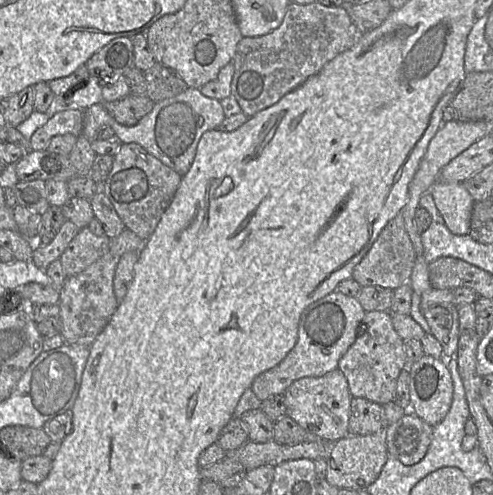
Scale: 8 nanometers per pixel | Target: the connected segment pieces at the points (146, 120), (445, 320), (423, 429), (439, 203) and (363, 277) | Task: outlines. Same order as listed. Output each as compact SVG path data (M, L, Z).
M188 87L177 96L155 103L151 112L134 126L121 125L107 112L102 103L94 104L84 110L82 135L93 141L98 139L98 131L101 127L110 127L120 143L139 144L163 164L183 176L193 163L203 133L218 129L225 117L219 100L204 96L197 88Z
M431 287L421 294L420 309L430 327L430 333L442 346L442 359L455 358L459 340L459 316L453 290Z
M411 411L384 430L389 457L404 465L414 465L425 456L432 440L433 427Z
M437 180L428 192L449 231L456 235L469 234L475 201L463 184Z
M401 212L382 229L369 251L354 267L352 279L364 286L381 286L396 289L408 283L415 264L415 250L407 233Z

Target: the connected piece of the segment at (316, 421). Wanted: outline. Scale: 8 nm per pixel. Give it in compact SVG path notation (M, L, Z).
M336 368L320 377L304 377L293 382L284 392L286 415L306 432L334 443L348 434L352 395L346 377Z

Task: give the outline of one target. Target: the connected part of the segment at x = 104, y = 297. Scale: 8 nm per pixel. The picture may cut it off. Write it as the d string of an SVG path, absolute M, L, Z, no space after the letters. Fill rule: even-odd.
M108 252L81 273L67 277L59 288L61 335L65 343L90 346L105 328L118 306L113 283L117 263L118 259Z

